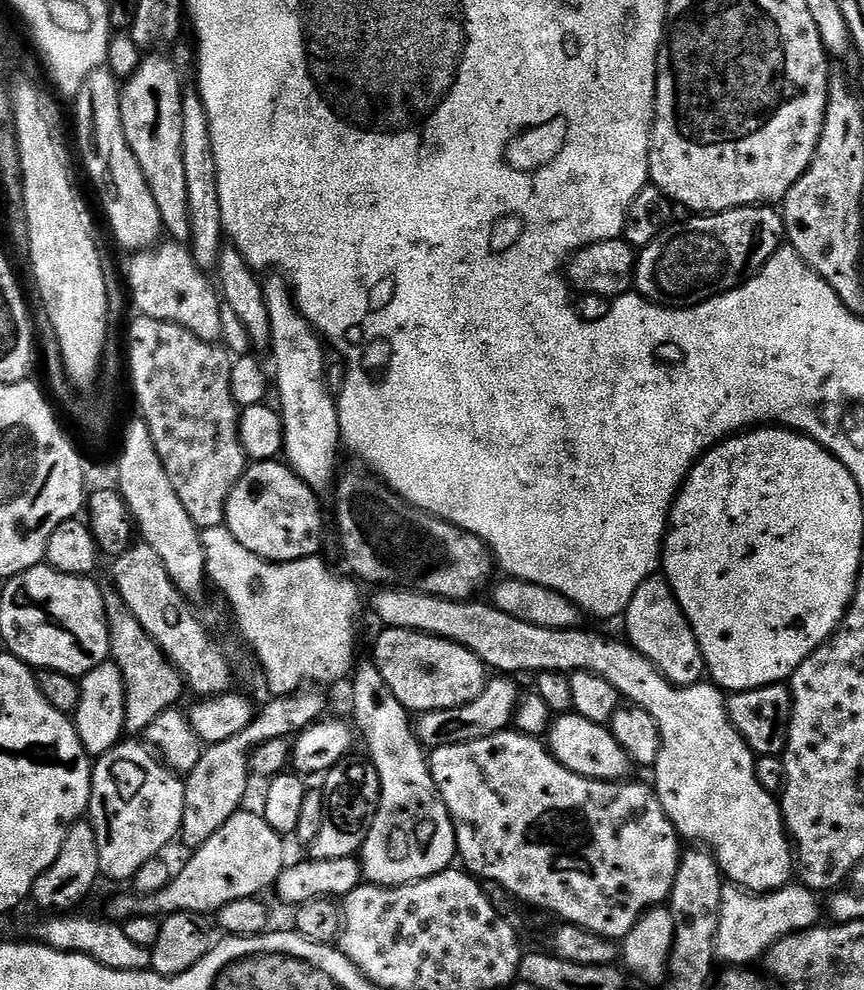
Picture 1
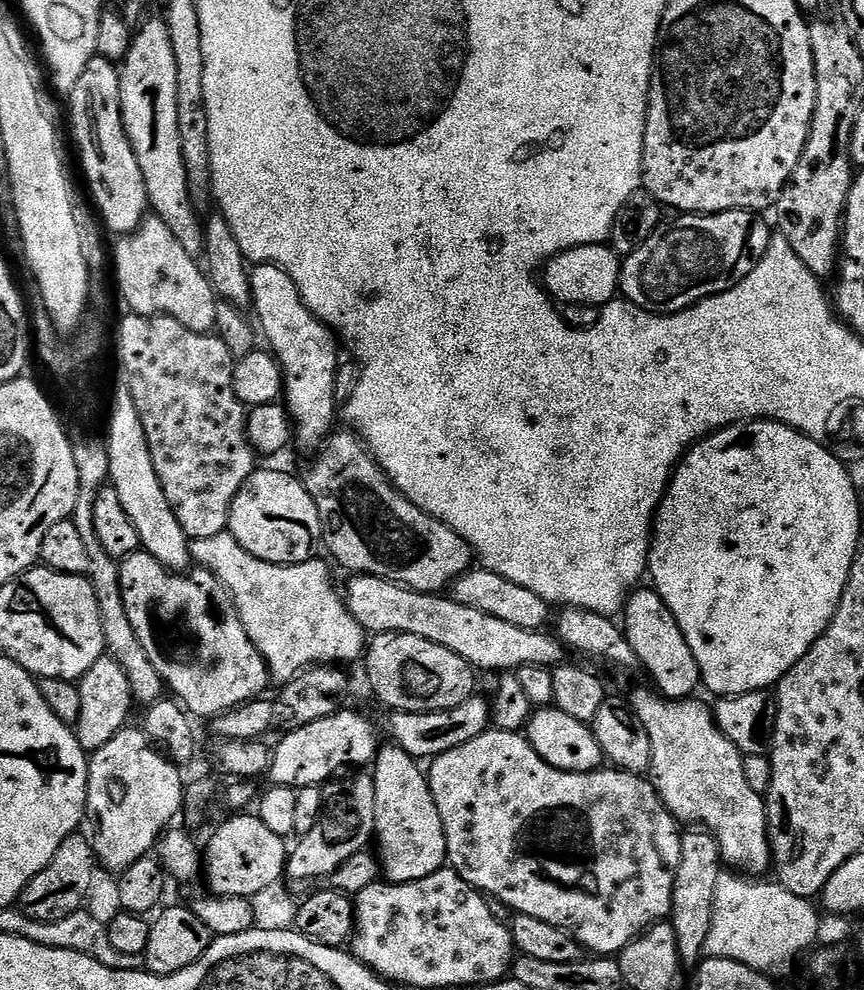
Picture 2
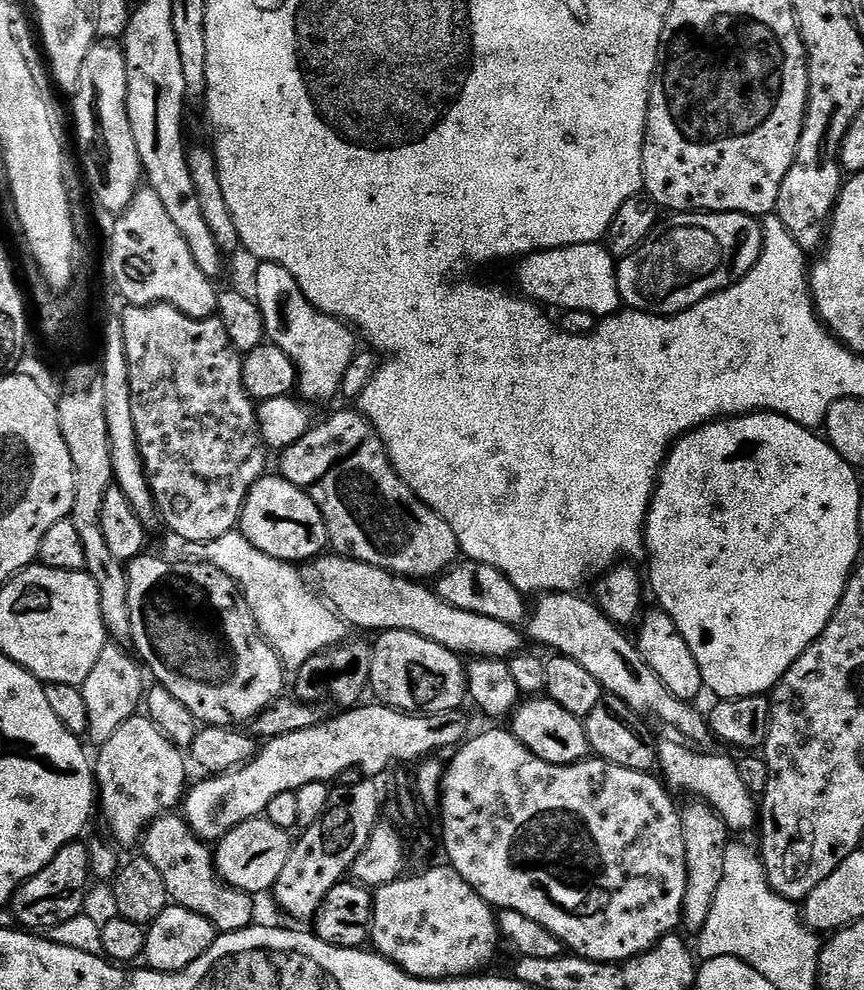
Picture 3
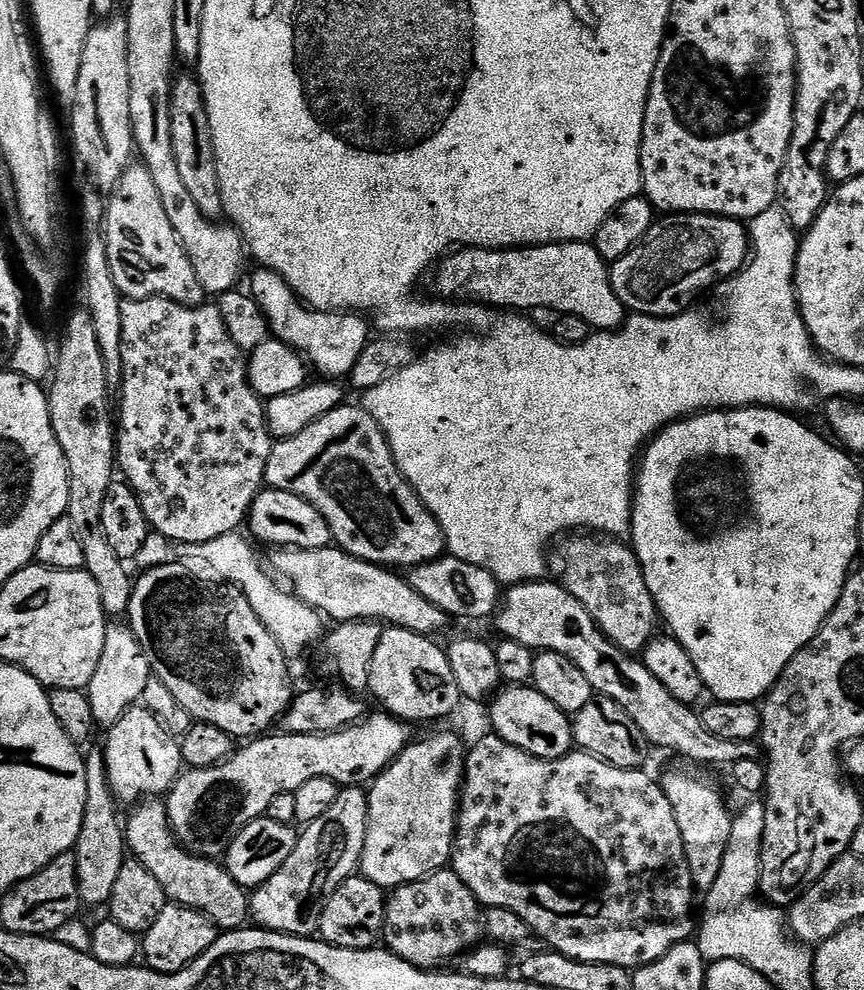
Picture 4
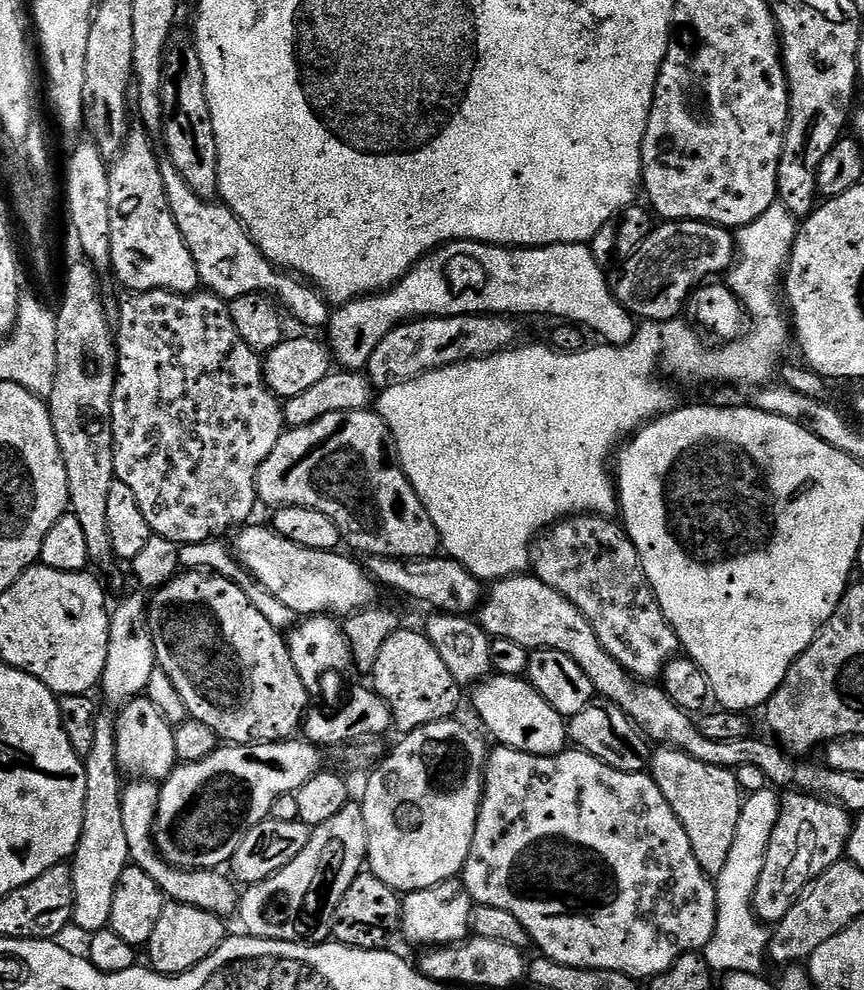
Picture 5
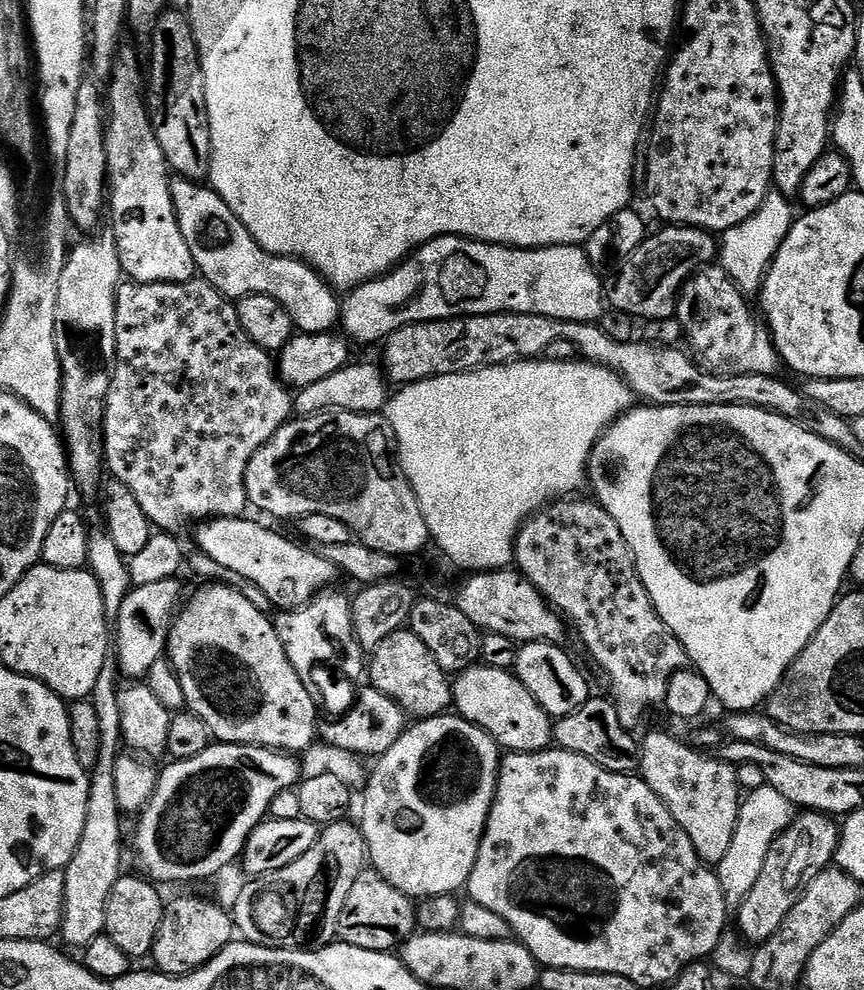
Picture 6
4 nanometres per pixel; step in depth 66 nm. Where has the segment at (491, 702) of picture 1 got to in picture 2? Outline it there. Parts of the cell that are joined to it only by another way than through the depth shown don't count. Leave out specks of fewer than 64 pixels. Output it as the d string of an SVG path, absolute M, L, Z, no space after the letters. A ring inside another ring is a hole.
M473 694L466 702L441 712L397 712L393 711L388 720L388 728L392 731L391 739L406 754L417 758L435 758L446 754L446 750L454 750L458 746L466 746L474 738L478 738L490 728L490 704L480 694Z

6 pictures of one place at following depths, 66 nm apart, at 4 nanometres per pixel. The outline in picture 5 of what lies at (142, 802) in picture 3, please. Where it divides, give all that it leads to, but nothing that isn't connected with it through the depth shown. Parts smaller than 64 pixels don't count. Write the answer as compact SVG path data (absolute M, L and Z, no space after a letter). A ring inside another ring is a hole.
M137 698L119 709L116 716L118 762L129 777L163 782L176 769L178 761L174 750L174 728L165 716L146 698Z

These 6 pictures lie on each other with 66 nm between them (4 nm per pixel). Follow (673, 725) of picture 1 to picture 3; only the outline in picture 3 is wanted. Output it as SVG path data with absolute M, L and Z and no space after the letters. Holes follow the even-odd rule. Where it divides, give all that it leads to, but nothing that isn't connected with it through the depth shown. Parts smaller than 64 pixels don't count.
M324 554L311 565L316 575L315 587L319 595L331 605L333 611L353 629L365 628L371 634L389 632L390 630L406 630L410 634L418 634L422 638L430 638L430 642L438 642L438 646L446 646L452 652L464 658L485 656L491 660L508 660L525 647L526 640L520 636L515 627L506 622L498 622L494 618L482 618L478 614L470 614L470 610L458 610L458 606L450 606L442 602L442 598L427 583L417 582L407 576L396 576L392 572L382 570L378 566L370 566L366 562L352 560L348 556ZM676 738L658 744L658 772L673 793L689 792L689 797L708 804L722 818L729 833L748 832L758 824L757 797L746 790L733 757L719 756L716 750L697 750Z

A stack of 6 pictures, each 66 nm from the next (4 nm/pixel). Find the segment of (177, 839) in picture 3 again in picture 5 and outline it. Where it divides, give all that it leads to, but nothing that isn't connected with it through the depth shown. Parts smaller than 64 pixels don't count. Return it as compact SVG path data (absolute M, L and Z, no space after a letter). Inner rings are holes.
M136 778L124 785L122 826L126 829L126 842L130 846L131 863L135 867L146 870L146 874L150 874L154 882L158 882L158 886L169 901L178 904L193 904L195 908L205 908L206 911L221 918L235 917L240 911L242 892L231 875L220 870L206 868L177 868L176 865L169 864L167 860L158 858L154 829L159 801L160 784L155 780Z

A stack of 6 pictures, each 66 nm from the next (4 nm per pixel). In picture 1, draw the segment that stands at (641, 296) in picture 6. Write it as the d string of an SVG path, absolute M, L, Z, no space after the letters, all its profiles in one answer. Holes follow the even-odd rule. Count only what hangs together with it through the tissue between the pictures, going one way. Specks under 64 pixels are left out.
M772 206L696 214L688 219L692 220L669 227L665 236L639 249L634 288L652 304L691 306L728 292L759 272L785 239L783 215Z

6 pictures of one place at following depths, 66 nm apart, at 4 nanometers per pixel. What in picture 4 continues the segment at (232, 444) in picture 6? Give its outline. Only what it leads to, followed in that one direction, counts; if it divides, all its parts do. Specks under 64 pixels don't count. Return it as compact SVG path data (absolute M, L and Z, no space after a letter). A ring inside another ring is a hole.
M151 296L145 300L129 300L127 298L121 299L122 306L122 360L124 362L124 383L119 387L120 404L118 400L118 447L116 450L116 462L119 471L124 471L123 479L126 483L136 491L138 502L142 502L142 510L146 514L151 531L161 532L164 537L172 541L173 545L184 543L206 543L212 539L222 538L223 535L229 535L240 528L239 524L249 519L252 504L256 500L257 494L265 487L264 475L266 474L266 466L270 462L270 454L272 453L272 446L274 437L271 429L268 428L268 413L266 411L266 404L262 397L256 393L251 386L251 380L248 377L248 356L238 346L238 342L234 342L234 338L230 334L230 330L226 330L226 322L222 322L222 314L219 307L215 303L205 302L198 305L179 304L165 296Z

